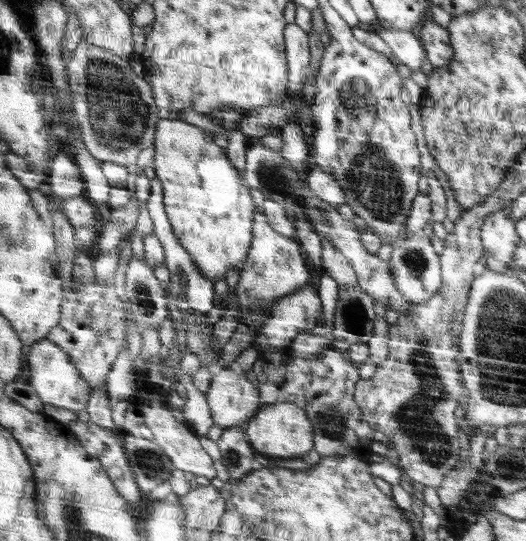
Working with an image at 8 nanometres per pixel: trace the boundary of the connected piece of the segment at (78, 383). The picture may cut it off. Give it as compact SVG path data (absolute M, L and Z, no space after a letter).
M50 339L40 340L27 351L30 361L31 379L40 397L53 406L70 409L73 412L88 409L93 396L93 387L82 375L81 369L66 350Z

